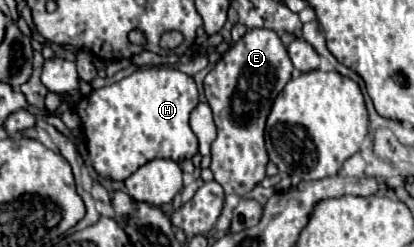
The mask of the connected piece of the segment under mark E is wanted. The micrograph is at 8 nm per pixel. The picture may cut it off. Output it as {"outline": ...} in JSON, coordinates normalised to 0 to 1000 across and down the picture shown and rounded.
{"outline":[[[599,117],[493,320],[493,385],[512,433],[527,555],[512,579],[512,700],[541,781],[589,798],[643,717],[647,619],[638,595],[638,498],[662,393],[705,312],[705,247],[671,134],[657,117]]]}

